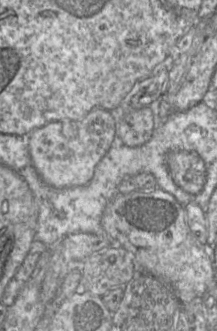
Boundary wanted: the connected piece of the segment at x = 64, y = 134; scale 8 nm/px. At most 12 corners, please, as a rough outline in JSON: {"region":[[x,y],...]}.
{"region":[[96,108],[26,137],[32,164],[58,189],[87,185],[115,142]]}

